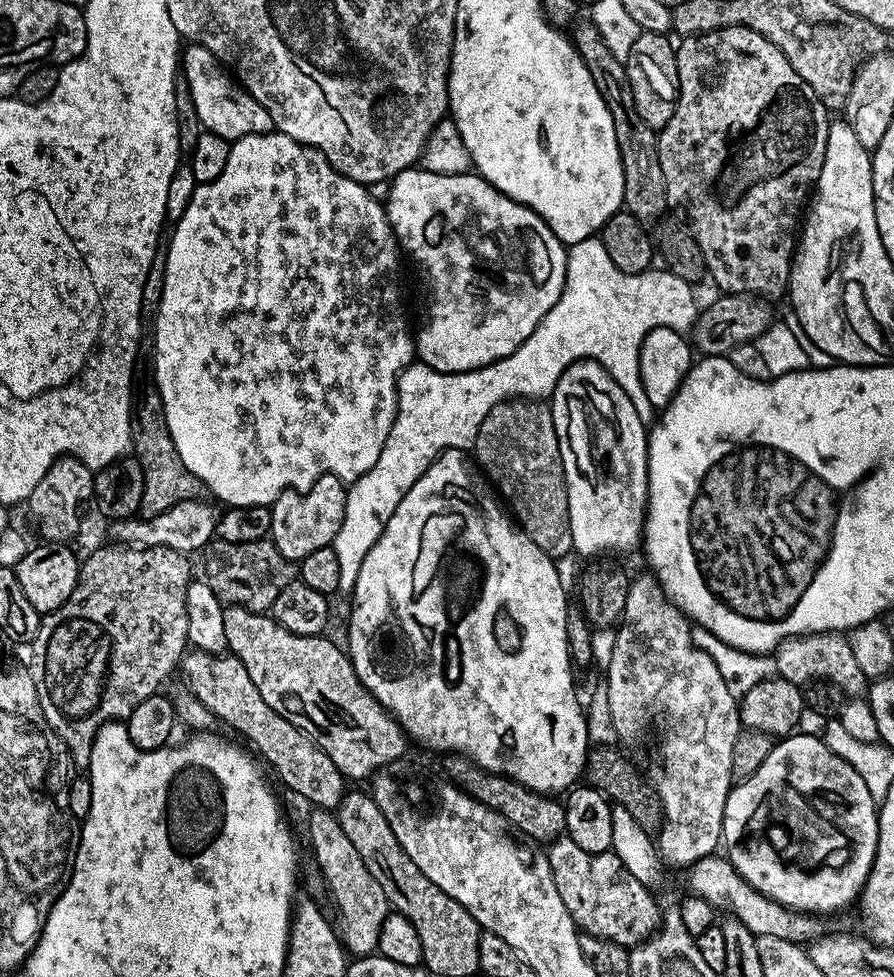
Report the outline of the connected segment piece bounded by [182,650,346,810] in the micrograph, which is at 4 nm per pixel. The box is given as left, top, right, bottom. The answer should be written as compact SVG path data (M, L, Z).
M188 650L182 657L182 672L183 668L188 688L192 691L189 693L198 703L206 706L206 710L210 710L219 723L221 720L238 735L245 736L259 759L276 771L277 778L286 787L293 788L302 799L309 800L316 808L339 809L346 791L346 778L306 733L282 718L278 710L270 710L270 705L262 702L258 686L254 686L250 674L246 674L246 666L242 666L237 656Z

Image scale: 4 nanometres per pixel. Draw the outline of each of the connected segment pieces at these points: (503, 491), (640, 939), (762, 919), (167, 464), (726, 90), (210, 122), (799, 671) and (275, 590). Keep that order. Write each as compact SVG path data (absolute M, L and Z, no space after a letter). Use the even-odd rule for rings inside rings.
M513 398L494 406L478 426L474 460L538 550L553 558L573 551L566 474L547 403L536 398Z
M557 838L547 845L550 870L554 874L554 886L558 886L558 895L570 910L570 918L574 918L577 929L581 933L597 936L603 940L612 940L623 948L633 949L643 944L662 923L662 910L656 906L649 889L626 866L622 866L619 856L609 850L606 852L587 852L578 846L578 842L567 838Z
M723 855L703 856L697 864L687 869L686 876L689 886L692 887L689 888L691 895L706 898L706 902L710 902L717 910L725 908L725 913L740 919L756 937L774 934L774 938L786 938L790 942L803 945L819 939L826 932L826 927L820 921L823 919L819 915L793 912L791 908L782 906L751 888Z
M148 386L135 393L134 411L132 413L132 448L134 458L144 471L144 489L140 502L139 515L157 516L183 500L198 500L205 495L204 483L178 458L178 450L174 446L174 438L170 438L170 430L166 426L166 414L162 406L162 398L155 387Z
M730 26L713 32L703 32L700 36L686 36L679 43L676 48L678 91L674 114L670 122L666 122L666 126L659 129L656 138L658 162L662 166L662 178L666 178L668 203L673 209L681 208L688 215L686 223L702 250L707 275L710 280L712 276L713 282L720 287L721 293L761 298L783 297L788 290L788 275L792 269L798 243L798 221L801 219L802 209L813 191L816 180L820 177L822 162L826 154L826 138L830 123L829 109L825 108L819 96L814 94L812 87L801 78L798 70L790 66L782 50L778 50L778 46L774 46L769 40L762 38L762 34L754 30L742 26Z
M189 43L183 49L182 75L189 83L190 96L203 131L218 134L229 142L241 140L244 136L262 136L273 131L268 111L240 87L216 56L206 50L206 46Z
M810 632L806 636L792 636L778 645L774 657L776 675L795 684L804 686L813 680L829 680L852 698L865 691L866 677L854 658L854 650L850 650L847 639L839 632Z
M219 538L209 540L208 547L203 549L204 572L210 590L218 594L220 601L226 606L245 608L251 612L267 613L271 609L274 598L286 590L292 581L297 579L298 568L293 561L282 558L271 539L258 542L242 542L231 544Z

